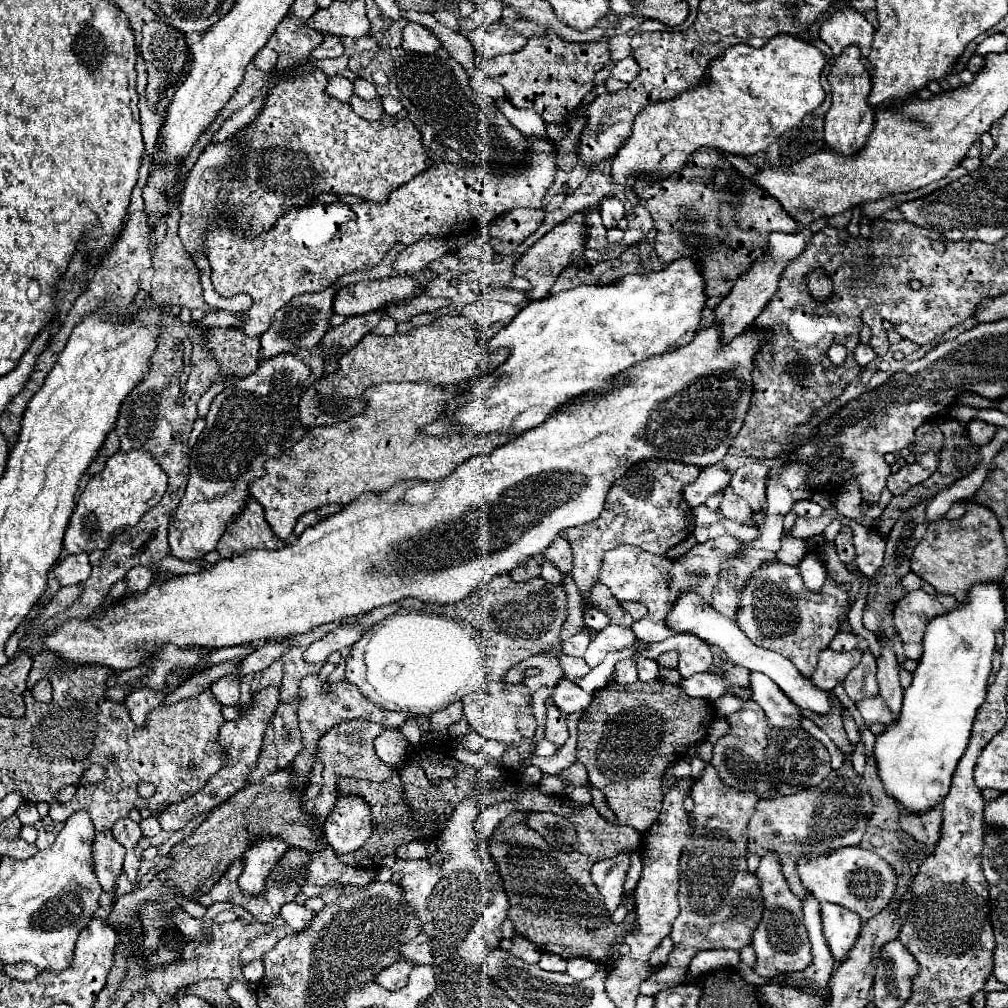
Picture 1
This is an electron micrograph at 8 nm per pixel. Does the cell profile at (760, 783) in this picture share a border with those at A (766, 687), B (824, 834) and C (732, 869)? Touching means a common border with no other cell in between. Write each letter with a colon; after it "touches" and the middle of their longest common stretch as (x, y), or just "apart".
A: touches (763, 711)
B: touches (768, 795)
C: touches (729, 784)

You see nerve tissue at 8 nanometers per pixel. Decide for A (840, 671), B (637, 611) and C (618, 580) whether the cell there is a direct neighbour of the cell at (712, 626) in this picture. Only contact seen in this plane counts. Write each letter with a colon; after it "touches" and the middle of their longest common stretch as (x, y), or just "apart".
A: touches (818, 687)
B: apart
C: touches (674, 604)

